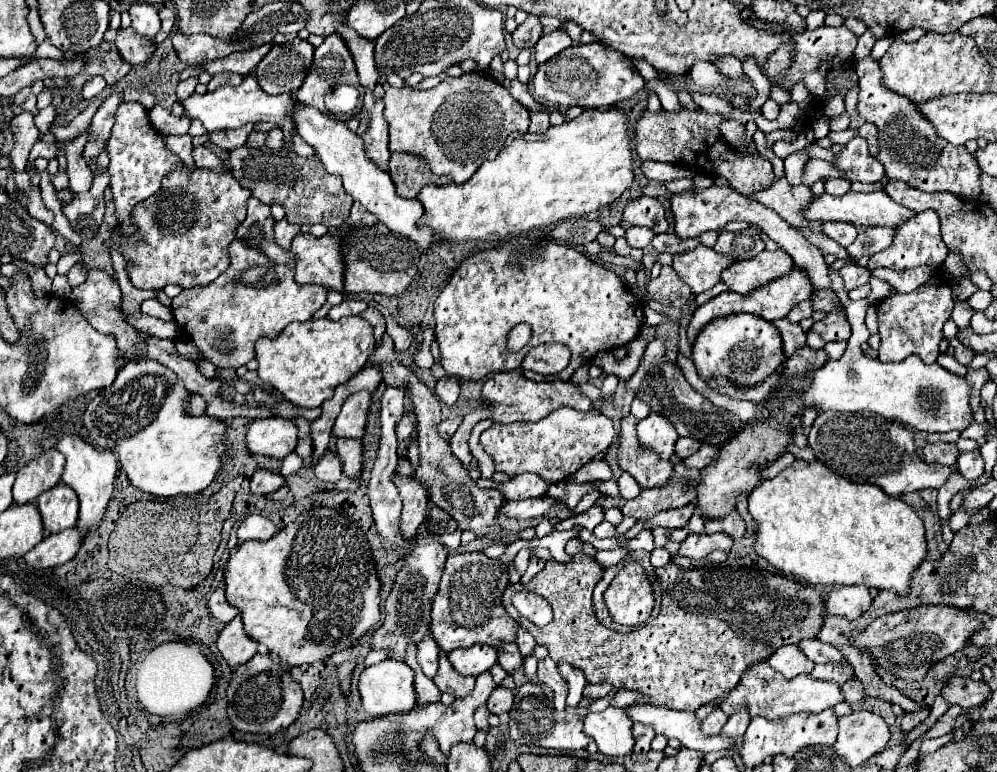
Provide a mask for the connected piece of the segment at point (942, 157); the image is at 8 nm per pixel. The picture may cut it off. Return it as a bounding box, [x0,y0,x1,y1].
[856,57,980,201]

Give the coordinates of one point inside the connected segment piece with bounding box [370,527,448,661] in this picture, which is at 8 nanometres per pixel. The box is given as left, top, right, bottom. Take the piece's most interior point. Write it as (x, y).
(408, 606)

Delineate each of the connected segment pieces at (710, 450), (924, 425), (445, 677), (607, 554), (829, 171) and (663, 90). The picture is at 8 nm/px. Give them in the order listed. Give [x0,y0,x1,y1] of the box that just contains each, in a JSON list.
[[682,445,716,469],[786,267,974,433],[434,651,476,697],[595,545,628,567],[802,157,842,187],[648,79,680,111]]

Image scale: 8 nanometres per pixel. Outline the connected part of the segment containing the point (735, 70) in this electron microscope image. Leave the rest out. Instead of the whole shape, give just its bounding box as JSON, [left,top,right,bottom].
[712,55,744,77]

